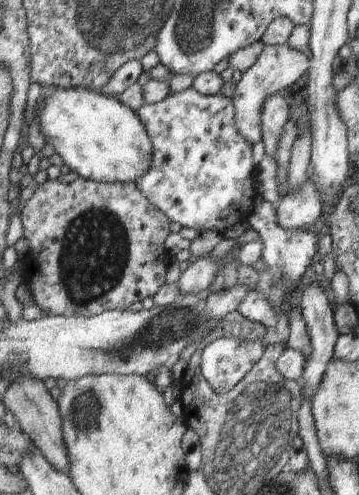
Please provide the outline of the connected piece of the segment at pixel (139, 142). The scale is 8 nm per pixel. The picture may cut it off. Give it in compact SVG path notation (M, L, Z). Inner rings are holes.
M57 88L50 96L43 93L44 102L40 110L41 131L53 149L62 157L65 165L85 179L98 182L135 182L152 163L152 143L139 116L122 104L116 97L101 95L88 88Z

